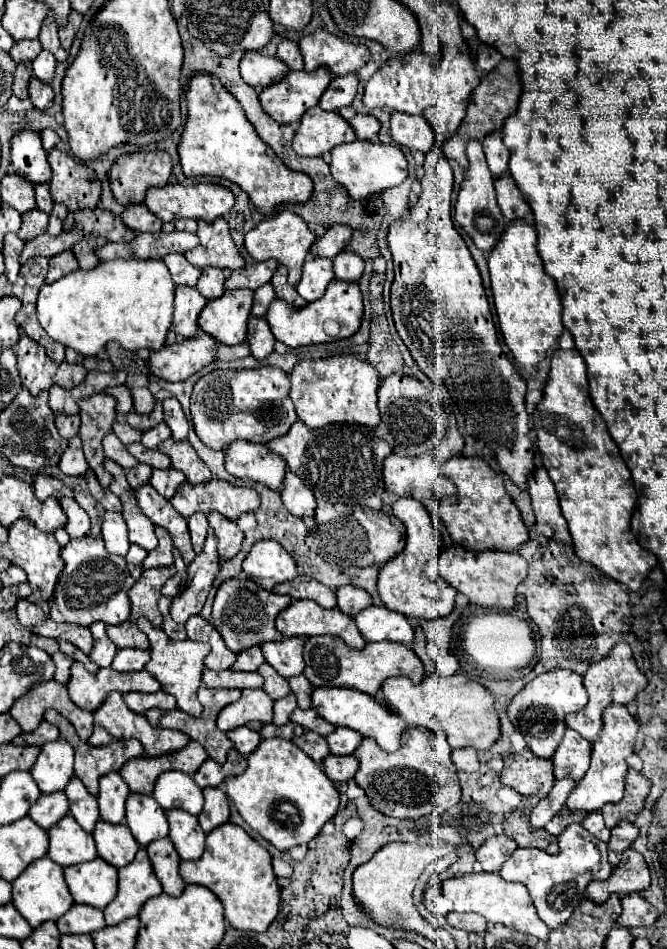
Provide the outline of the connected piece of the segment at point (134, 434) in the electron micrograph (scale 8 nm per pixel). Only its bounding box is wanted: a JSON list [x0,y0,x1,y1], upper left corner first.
[114,421,142,445]

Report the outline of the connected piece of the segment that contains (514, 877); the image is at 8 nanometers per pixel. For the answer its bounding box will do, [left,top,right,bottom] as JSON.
[500,823,612,929]

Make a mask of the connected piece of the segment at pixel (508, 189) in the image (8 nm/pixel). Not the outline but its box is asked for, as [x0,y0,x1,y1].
[496,173,530,221]

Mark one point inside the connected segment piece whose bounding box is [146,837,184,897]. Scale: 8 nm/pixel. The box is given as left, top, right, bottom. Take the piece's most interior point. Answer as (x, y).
(164, 857)

